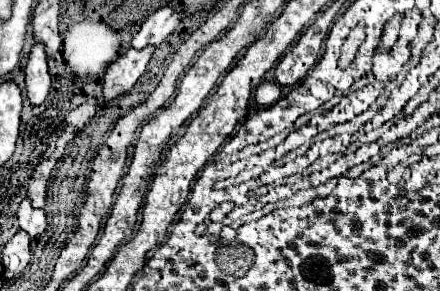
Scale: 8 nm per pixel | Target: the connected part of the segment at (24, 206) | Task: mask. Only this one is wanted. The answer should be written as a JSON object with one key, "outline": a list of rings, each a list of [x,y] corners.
{"outline":[[[23,199],[23,203],[19,205],[19,211],[17,211],[17,219],[19,219],[19,227],[23,231],[27,231],[31,237],[41,235],[47,227],[47,211],[35,209],[31,205],[31,199]]]}

